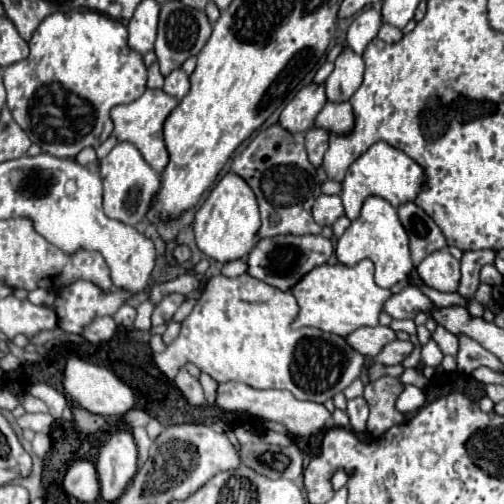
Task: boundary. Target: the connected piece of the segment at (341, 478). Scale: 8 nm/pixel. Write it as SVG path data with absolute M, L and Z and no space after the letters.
M337 468L335 472L333 472L333 476L331 476L331 486L333 486L333 490L337 492L339 488L343 488L343 486L347 486L347 482L349 482L349 472L347 470L343 470L343 468Z

